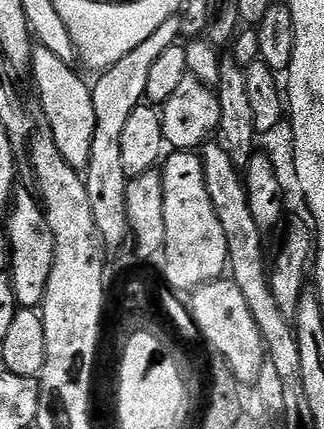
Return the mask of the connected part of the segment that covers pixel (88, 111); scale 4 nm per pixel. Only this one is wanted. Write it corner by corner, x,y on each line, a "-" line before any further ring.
34,44
31,74
41,100
41,113
49,124
46,125
48,132
53,135
55,147
59,147
59,155
63,155
73,169
84,171
91,159
91,139
95,139
95,105
90,82
85,82
75,70
73,65
63,63
63,59
47,51
47,47

